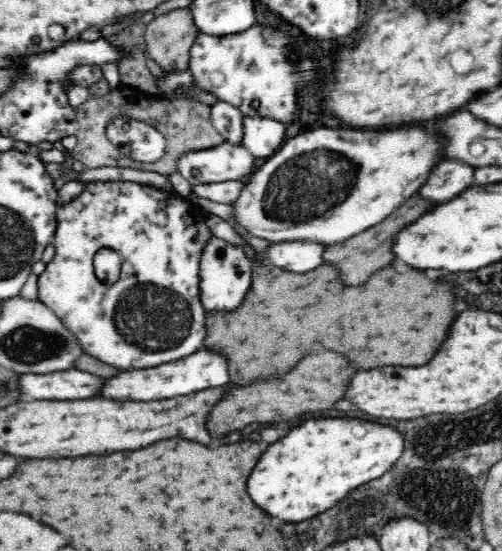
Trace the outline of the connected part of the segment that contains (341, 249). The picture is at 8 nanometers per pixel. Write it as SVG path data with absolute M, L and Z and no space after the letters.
M421 195L407 200L399 209L393 211L387 219L377 223L375 227L369 227L368 230L362 231L345 241L334 243L325 247L325 263L339 265L343 271L345 283L361 285L365 283L375 271L383 269L393 261L393 245L397 241L399 231L403 231L409 223L415 223L419 217L427 215L433 211L433 200L429 200Z

